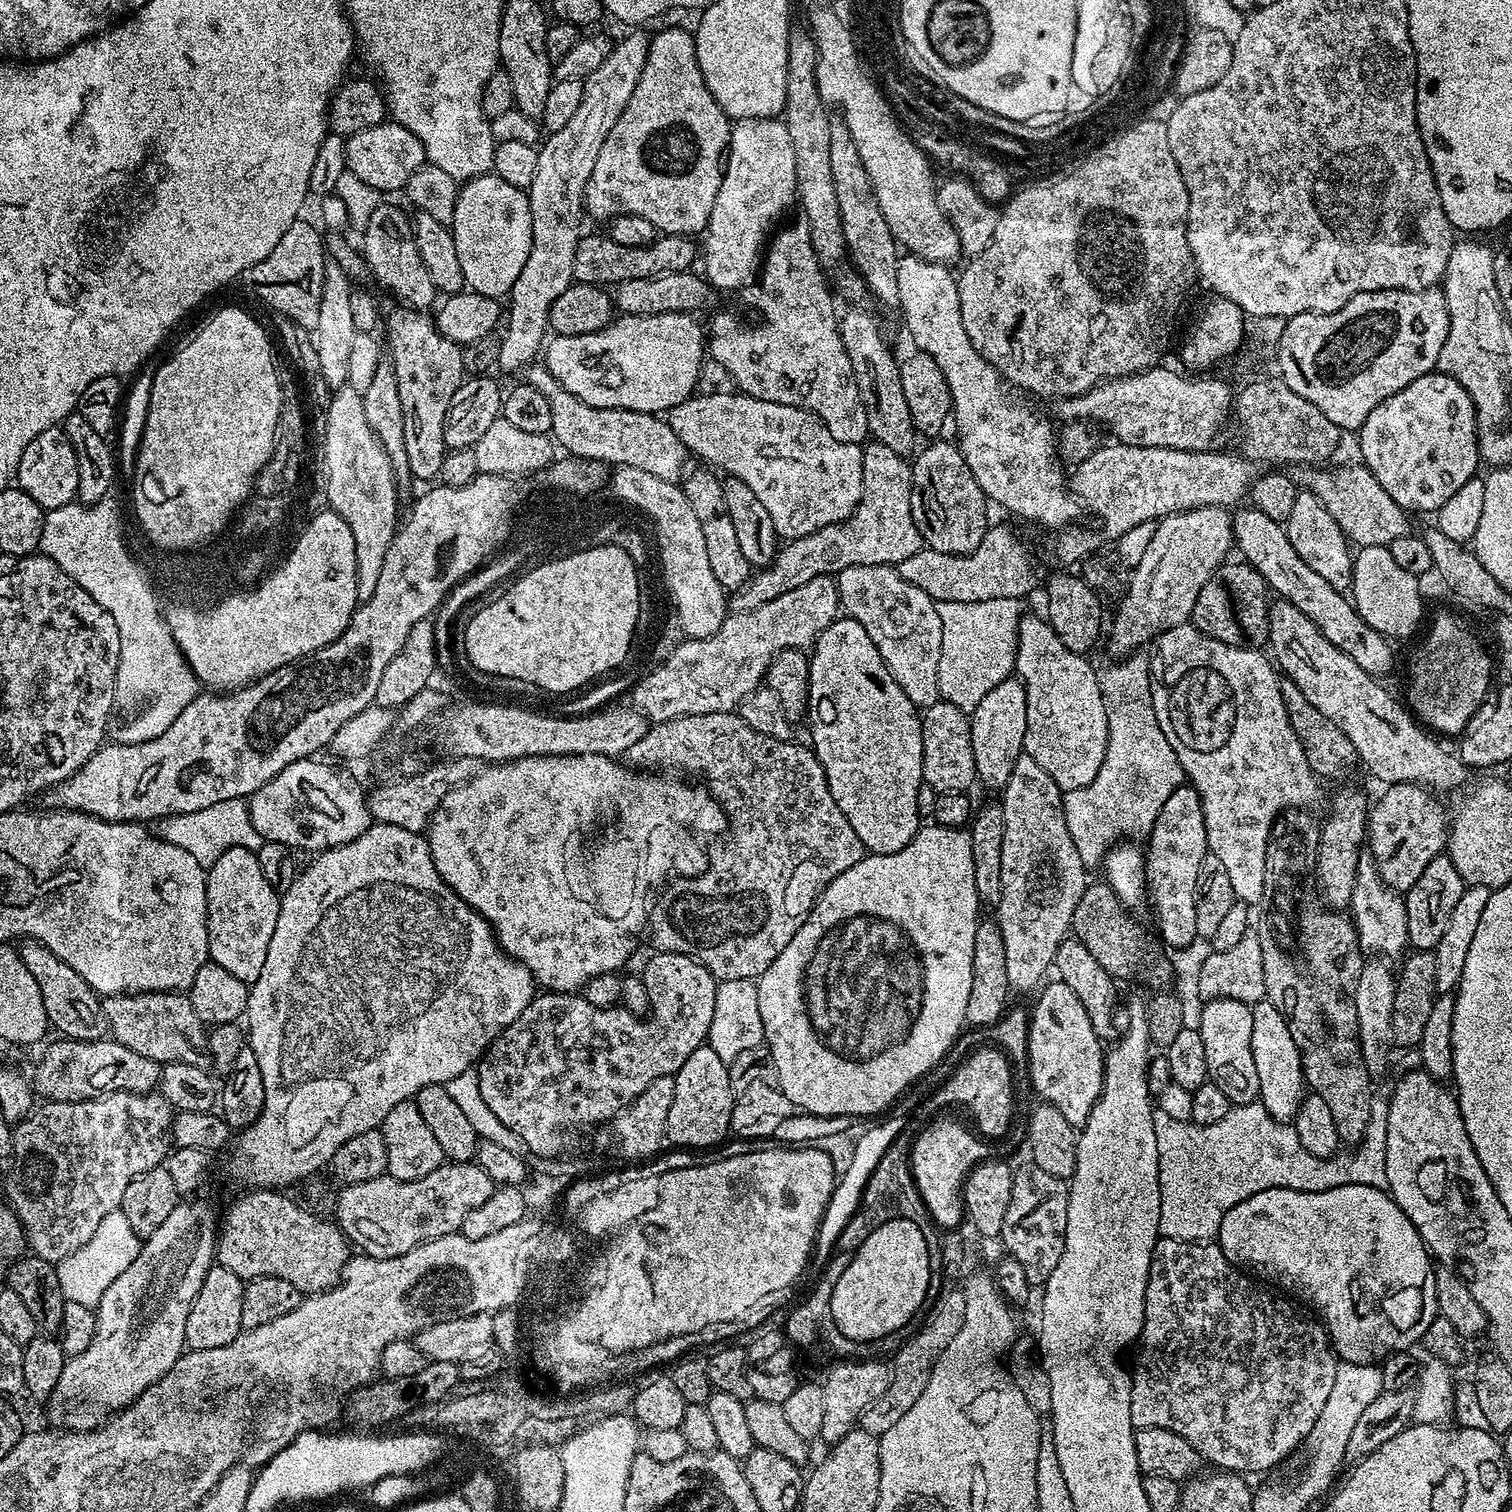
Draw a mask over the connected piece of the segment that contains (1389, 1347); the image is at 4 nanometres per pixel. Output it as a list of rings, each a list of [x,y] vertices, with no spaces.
[[[1351,1184],[1321,1192],[1299,1192],[1289,1188],[1262,1190],[1262,1194],[1254,1194],[1250,1198],[1246,1198],[1246,1202],[1238,1202],[1238,1206],[1226,1210],[1226,1218],[1222,1218],[1218,1243],[1231,1264],[1244,1270],[1251,1270],[1253,1273],[1261,1272],[1262,1275],[1277,1280],[1285,1288],[1285,1290],[1283,1289],[1285,1293],[1293,1292],[1293,1294],[1288,1294],[1295,1297],[1297,1301],[1305,1300],[1305,1302],[1300,1302],[1307,1305],[1323,1321],[1329,1337],[1336,1342],[1339,1340],[1376,1340],[1376,1348],[1380,1354],[1403,1352],[1411,1349],[1413,1347],[1411,1344],[1419,1345],[1423,1341],[1426,1330],[1433,1319],[1433,1312],[1439,1309],[1438,1298],[1436,1297],[1436,1268],[1433,1257],[1425,1246],[1424,1239],[1418,1234],[1414,1222],[1410,1222],[1410,1218],[1406,1218],[1402,1209],[1392,1201],[1391,1195],[1382,1188]]]

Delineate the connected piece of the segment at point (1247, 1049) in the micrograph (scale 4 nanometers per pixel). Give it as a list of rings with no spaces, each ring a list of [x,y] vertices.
[[[1222,998],[1203,1005],[1200,1033],[1206,1046],[1206,1066],[1211,1083],[1226,1094],[1232,1105],[1251,1104],[1260,1095],[1257,1067],[1254,1066],[1250,1040],[1253,1033],[1252,1009],[1247,1004]]]

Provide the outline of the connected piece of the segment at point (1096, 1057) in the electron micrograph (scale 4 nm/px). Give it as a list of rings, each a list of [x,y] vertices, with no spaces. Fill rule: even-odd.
[[[1059,978],[1053,979],[1053,984],[1047,984],[1039,989],[1035,997],[1036,1005],[1033,1008],[1031,1006],[1028,1021],[1028,1068],[1029,1077],[1032,1079],[1031,1091],[1036,1094],[1040,1092],[1039,1099],[1053,1104],[1062,1114],[1062,1118],[1066,1118],[1066,1122],[1074,1126],[1083,1126],[1090,1118],[1090,1110],[1094,1110],[1096,1100],[1102,1095],[1106,1048],[1094,1030],[1082,1002],[1078,1002],[1078,994],[1074,994],[1074,990],[1070,990],[1070,986],[1066,986]]]

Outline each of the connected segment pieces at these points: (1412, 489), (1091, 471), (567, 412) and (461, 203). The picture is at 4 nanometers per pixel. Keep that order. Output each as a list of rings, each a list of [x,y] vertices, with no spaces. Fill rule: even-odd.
[[[1433,370],[1422,378],[1410,382],[1398,394],[1386,398],[1366,418],[1358,430],[1360,436],[1360,456],[1365,468],[1378,478],[1382,490],[1406,510],[1430,512],[1436,514],[1440,507],[1449,502],[1466,482],[1477,475],[1476,467],[1481,467],[1480,447],[1476,437],[1476,411],[1470,394],[1460,387],[1458,381],[1447,376],[1445,372]]]
[[[1105,443],[1084,462],[1075,465],[1076,473],[1070,476],[1071,491],[1088,503],[1089,510],[1100,519],[1105,538],[1111,542],[1119,540],[1134,526],[1159,522],[1176,512],[1205,508],[1210,504],[1233,506],[1249,495],[1252,481],[1258,475],[1257,465],[1243,454],[1235,456],[1232,452],[1217,450],[1187,452],[1111,443]]]
[[[533,362],[526,369],[526,382],[534,386],[534,390],[542,390],[550,402],[550,414],[554,414],[551,437],[557,445],[565,448],[568,456],[579,456],[582,460],[597,460],[605,466],[619,466],[622,468],[637,468],[646,470],[646,474],[654,474],[654,478],[679,481],[685,475],[684,463],[690,460],[688,447],[670,430],[667,419],[650,412],[635,412],[634,410],[622,410],[621,408],[595,408],[570,394],[550,374],[550,370],[543,363]]]
[[[494,174],[477,175],[460,188],[450,227],[465,285],[487,297],[505,297],[525,266],[533,241],[527,193]]]

